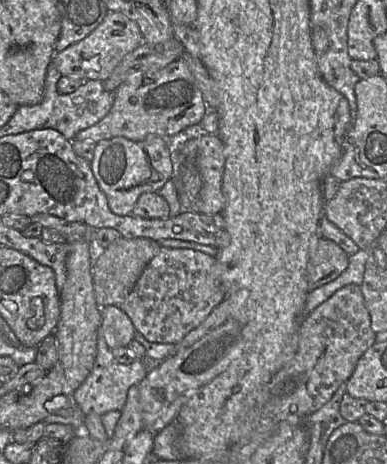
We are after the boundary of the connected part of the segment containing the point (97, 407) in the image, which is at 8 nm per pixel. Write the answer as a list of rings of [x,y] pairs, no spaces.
[[[97,335],[97,352],[94,365],[85,381],[74,393],[74,399],[78,407],[86,416],[96,413],[103,416],[105,413],[118,410],[122,411],[131,386],[138,383],[147,376],[150,365],[146,361],[135,360],[129,364],[119,363],[113,356],[111,349],[107,346],[103,335]]]

